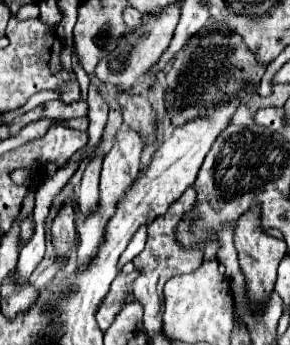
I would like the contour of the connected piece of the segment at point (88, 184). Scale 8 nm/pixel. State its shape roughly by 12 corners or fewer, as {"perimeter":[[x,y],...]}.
{"perimeter":[[101,157],[89,161],[79,185],[79,209],[97,205]]}

